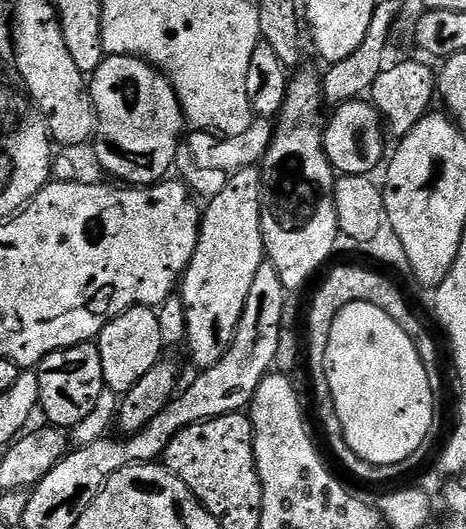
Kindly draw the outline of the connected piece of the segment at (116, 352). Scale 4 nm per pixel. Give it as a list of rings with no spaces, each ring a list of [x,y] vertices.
[[[136,305],[109,321],[107,327],[100,332],[98,344],[102,355],[104,384],[118,395],[130,392],[138,379],[142,379],[150,367],[159,363],[166,349],[159,331],[157,310],[146,305]]]

